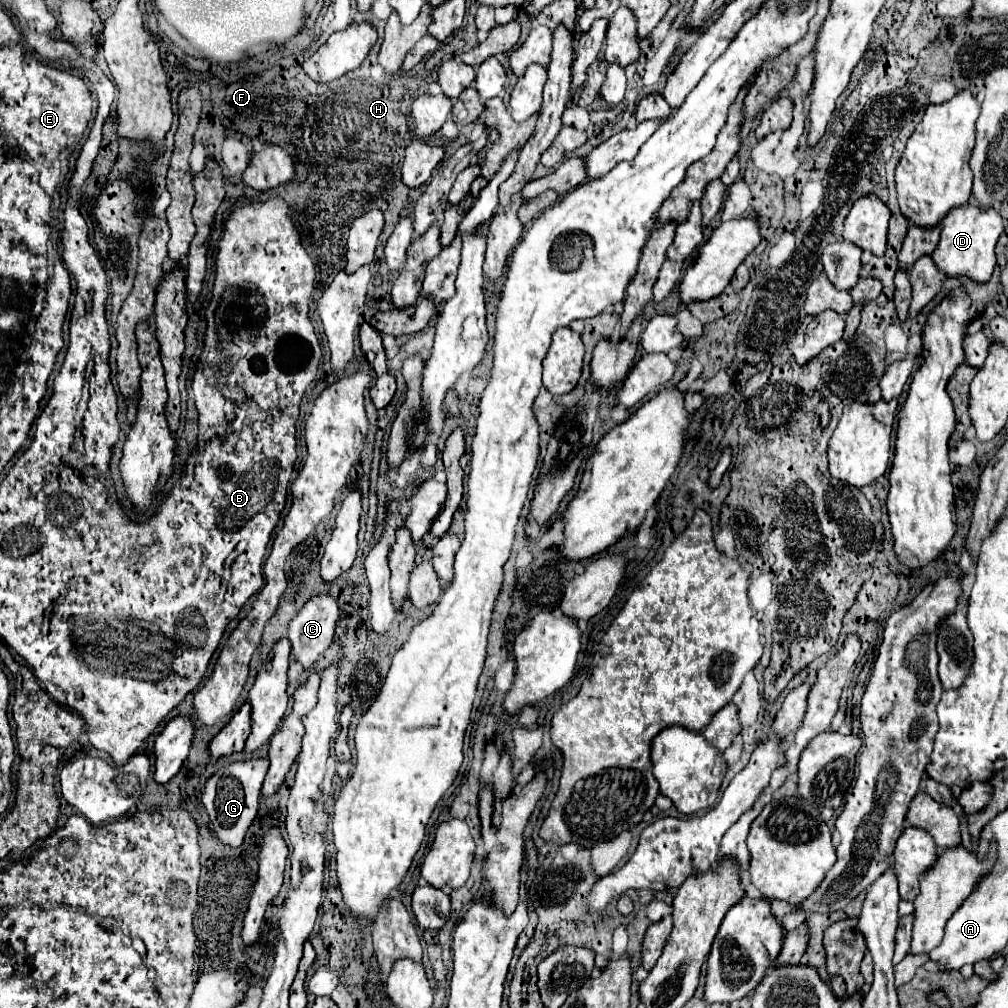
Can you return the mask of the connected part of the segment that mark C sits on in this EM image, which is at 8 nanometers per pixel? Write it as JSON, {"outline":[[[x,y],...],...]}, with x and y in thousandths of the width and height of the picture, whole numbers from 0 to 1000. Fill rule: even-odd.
{"outline":[[[328,588],[311,590],[287,618],[287,636],[295,656],[307,664],[328,640],[336,614],[334,594]]]}

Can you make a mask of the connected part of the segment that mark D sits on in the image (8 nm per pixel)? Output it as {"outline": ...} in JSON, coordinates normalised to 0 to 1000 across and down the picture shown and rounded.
{"outline":[[[967,201],[951,203],[934,219],[934,237],[926,249],[928,263],[939,273],[959,273],[967,279],[981,279],[987,265],[987,241],[995,231],[995,215],[987,207],[971,207]]]}

